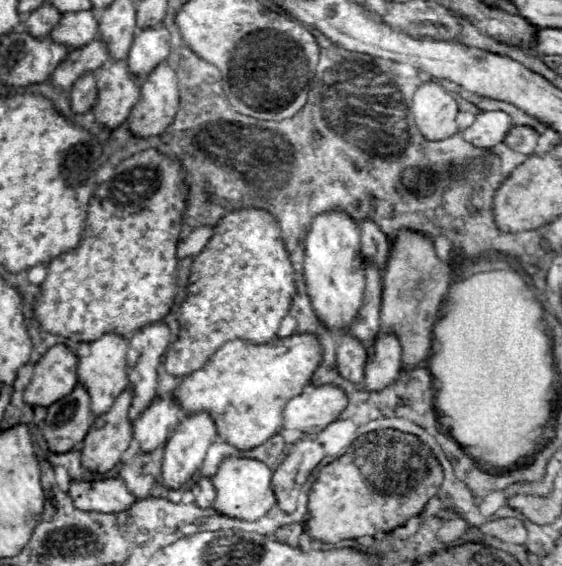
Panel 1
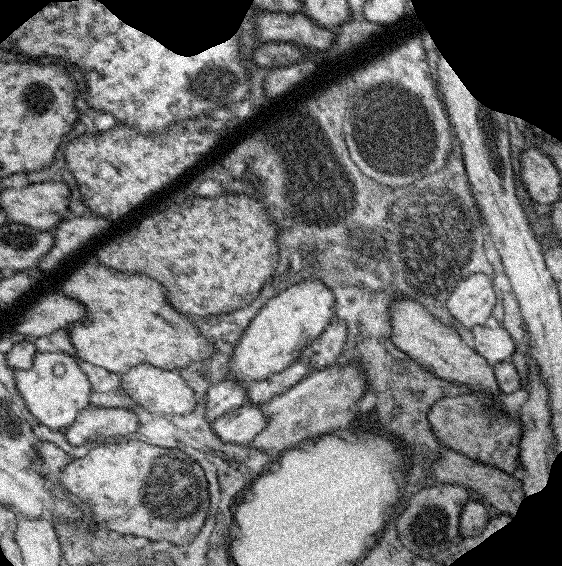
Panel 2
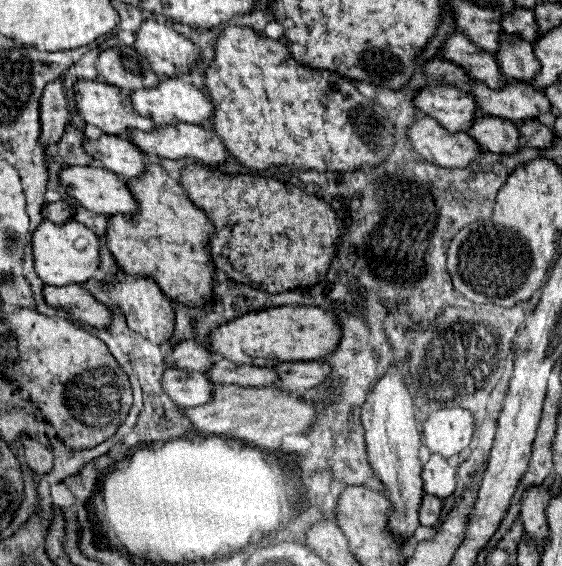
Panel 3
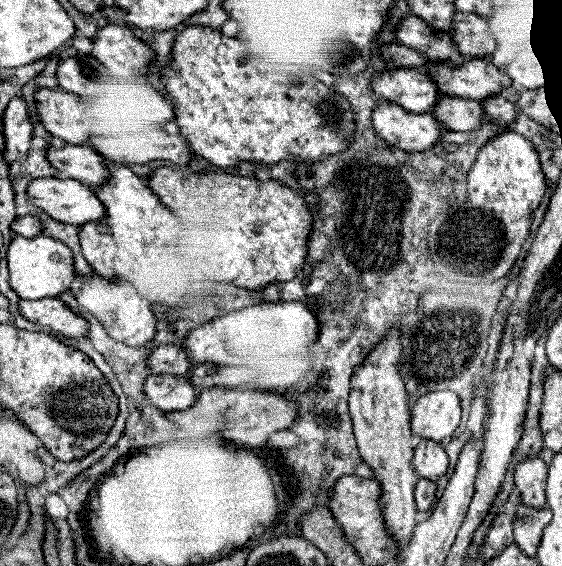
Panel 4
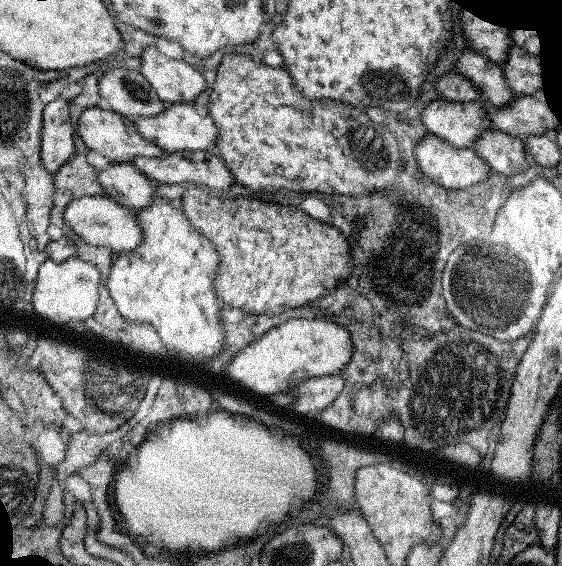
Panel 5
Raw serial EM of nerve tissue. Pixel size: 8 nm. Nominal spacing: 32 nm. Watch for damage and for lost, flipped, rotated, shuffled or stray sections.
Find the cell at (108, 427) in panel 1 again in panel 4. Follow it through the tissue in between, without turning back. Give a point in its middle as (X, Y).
(68, 117)

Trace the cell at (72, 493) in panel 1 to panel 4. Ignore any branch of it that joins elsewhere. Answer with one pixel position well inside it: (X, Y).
(18, 130)

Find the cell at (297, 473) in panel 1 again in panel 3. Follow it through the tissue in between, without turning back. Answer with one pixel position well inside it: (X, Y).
(81, 305)

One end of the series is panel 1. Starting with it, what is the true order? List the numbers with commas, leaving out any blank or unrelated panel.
1, 5, 2, 3, 4

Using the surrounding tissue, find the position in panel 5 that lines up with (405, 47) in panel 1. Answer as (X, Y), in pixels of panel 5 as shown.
(518, 433)

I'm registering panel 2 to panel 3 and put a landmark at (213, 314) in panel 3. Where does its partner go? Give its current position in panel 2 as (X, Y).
(212, 355)

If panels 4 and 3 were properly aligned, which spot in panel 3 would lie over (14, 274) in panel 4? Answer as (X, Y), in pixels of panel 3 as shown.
(36, 257)

